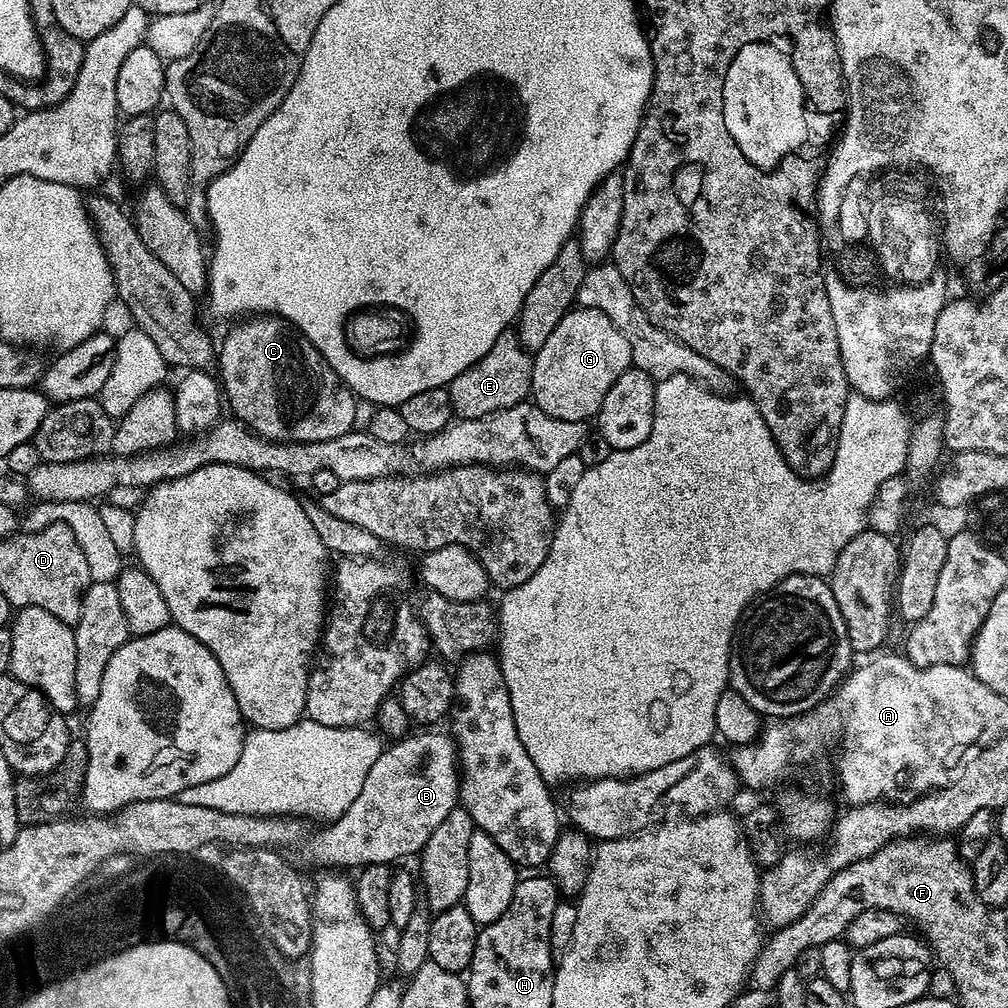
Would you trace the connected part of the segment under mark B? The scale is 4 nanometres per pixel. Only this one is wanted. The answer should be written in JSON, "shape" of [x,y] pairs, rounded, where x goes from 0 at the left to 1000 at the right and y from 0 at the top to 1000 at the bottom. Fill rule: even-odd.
{"shape":[[[417,724],[417,727],[414,728],[414,730],[411,730],[412,728],[405,728],[401,730],[400,733],[394,733],[392,736],[386,737],[384,741],[380,743],[377,747],[377,751],[375,752],[375,756],[371,756],[371,760],[367,760],[367,768],[363,768],[363,776],[359,776],[359,784],[355,784],[355,792],[351,792],[351,796],[347,796],[347,804],[343,804],[343,808],[339,808],[334,813],[322,816],[315,825],[311,824],[309,828],[307,828],[306,832],[302,834],[300,838],[300,844],[302,844],[302,853],[306,857],[318,857],[318,862],[321,863],[345,863],[341,861],[350,861],[350,863],[356,863],[358,861],[361,861],[364,857],[384,857],[386,859],[392,858],[394,855],[392,853],[397,853],[400,851],[400,849],[409,849],[412,850],[416,845],[421,842],[423,839],[423,835],[427,831],[427,827],[431,827],[431,823],[435,820],[435,818],[438,817],[439,813],[442,813],[442,808],[446,808],[446,804],[450,804],[454,800],[454,795],[456,793],[456,776],[458,773],[458,763],[454,757],[454,747],[452,745],[452,735],[448,733],[447,729],[443,725],[440,726],[433,726],[437,724]]]}

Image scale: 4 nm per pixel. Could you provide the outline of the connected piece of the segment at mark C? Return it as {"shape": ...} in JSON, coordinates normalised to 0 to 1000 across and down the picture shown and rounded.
{"shape":[[[254,312],[249,315],[242,315],[237,318],[222,333],[222,338],[216,341],[216,365],[218,361],[218,371],[216,370],[217,383],[220,386],[221,396],[230,404],[229,412],[238,420],[243,421],[249,429],[255,429],[258,433],[263,433],[266,437],[273,437],[279,440],[307,440],[308,438],[323,438],[327,435],[335,435],[339,431],[350,428],[349,420],[351,419],[351,407],[353,406],[353,394],[348,385],[345,385],[337,376],[335,371],[331,371],[331,367],[323,359],[323,355],[319,355],[316,347],[301,333],[290,321],[279,315],[279,313],[271,313],[269,312]]]}

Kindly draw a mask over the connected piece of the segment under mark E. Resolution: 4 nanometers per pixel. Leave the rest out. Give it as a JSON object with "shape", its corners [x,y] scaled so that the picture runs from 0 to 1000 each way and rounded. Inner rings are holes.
{"shape":[[[511,328],[499,329],[490,343],[470,363],[458,367],[454,375],[444,382],[449,410],[457,417],[469,417],[488,413],[494,407],[502,407],[511,401],[519,401],[528,388],[529,350],[522,348],[516,341]]]}

